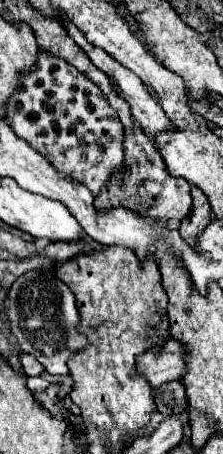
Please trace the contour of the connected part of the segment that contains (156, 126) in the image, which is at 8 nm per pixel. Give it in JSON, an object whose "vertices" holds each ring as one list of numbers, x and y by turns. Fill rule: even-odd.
{"vertices":[[64,20,64,26,66,26,66,30,68,30,68,34,70,34,70,38,88,54,88,58,92,60,92,64,96,66,96,68,100,68,100,70,104,70,106,74,108,74,108,78,112,80,112,84,114,84,114,88,118,90,118,94,130,104,130,110,132,110,132,116,134,116,134,120,136,122,140,122,140,126,144,128,144,132,146,132,146,136,150,138,150,140,154,140,156,138,156,134,158,132,164,132,164,130,170,130,172,126,170,126,170,120,166,118,166,114,162,112,162,108,156,104,156,100,148,94,148,90,146,90,146,86,142,84,142,80,134,74,134,72,130,72,130,70,126,70,124,66,120,66,120,64,116,64,116,60,112,58,112,56,108,56,104,50,100,50,100,48,96,48,96,46,92,46,86,38,84,38,84,34,80,34,80,30,76,30,76,26,72,26,72,22,68,22,68,20]]}

